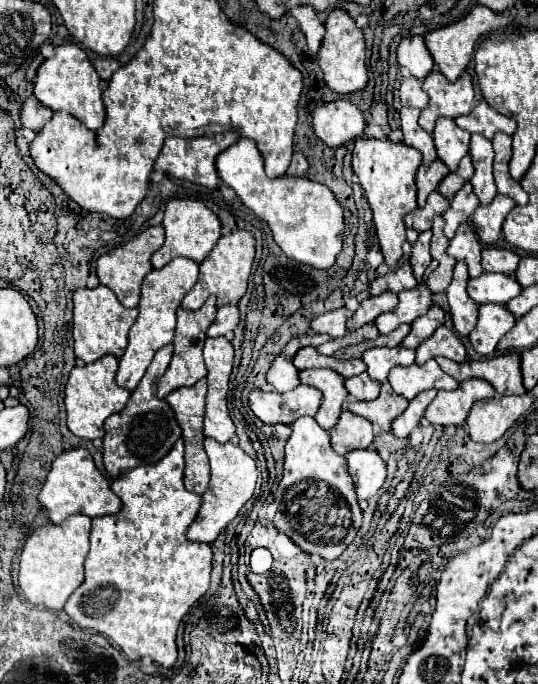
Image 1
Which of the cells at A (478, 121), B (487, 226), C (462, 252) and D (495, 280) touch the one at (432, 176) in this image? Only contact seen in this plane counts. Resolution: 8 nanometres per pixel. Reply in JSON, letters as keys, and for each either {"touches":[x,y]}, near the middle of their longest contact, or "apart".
{"A":"apart","B":"apart","C":"apart","D":"apart"}

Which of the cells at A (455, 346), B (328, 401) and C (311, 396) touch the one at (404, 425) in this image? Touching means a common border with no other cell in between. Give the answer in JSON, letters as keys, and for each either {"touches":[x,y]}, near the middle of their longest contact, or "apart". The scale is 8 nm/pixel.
{"A":"apart","B":"apart","C":"apart"}

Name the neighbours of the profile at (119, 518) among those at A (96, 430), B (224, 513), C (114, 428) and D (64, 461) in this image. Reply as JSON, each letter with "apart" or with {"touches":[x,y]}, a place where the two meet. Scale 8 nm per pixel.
{"A":"apart","B":{"touches":[190,525]},"C":{"touches":[146,463]},"D":{"touches":[116,496]}}

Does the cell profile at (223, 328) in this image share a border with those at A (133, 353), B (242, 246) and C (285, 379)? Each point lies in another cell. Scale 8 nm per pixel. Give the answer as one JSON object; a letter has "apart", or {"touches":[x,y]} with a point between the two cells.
{"A":"apart","B":{"touches":[227,304]},"C":"apart"}

